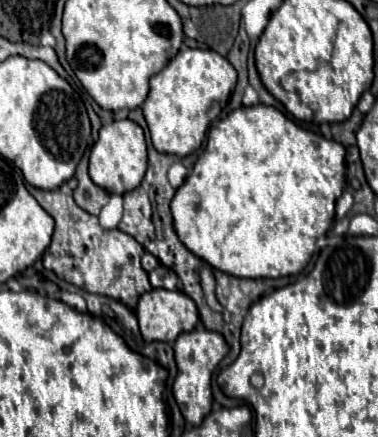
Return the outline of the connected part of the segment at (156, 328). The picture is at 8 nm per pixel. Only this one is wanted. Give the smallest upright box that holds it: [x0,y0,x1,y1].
[135,290,199,342]

